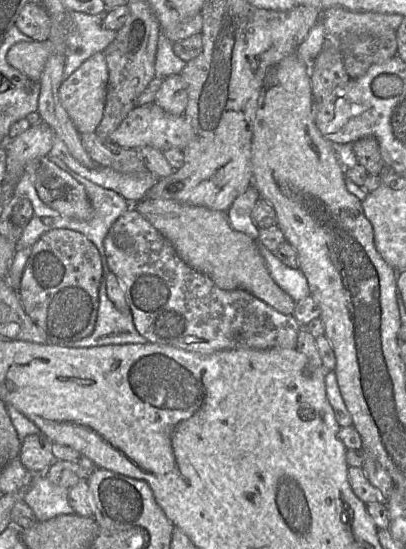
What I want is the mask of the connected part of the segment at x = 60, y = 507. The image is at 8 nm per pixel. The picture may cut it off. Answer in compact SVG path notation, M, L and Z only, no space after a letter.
M33 473L32 482L22 496L40 522L59 515L73 515L75 510L68 502L69 489L52 484L44 474Z

